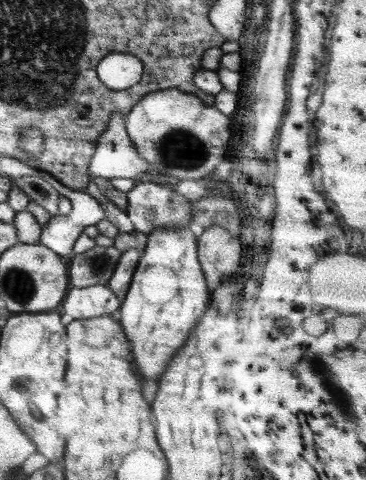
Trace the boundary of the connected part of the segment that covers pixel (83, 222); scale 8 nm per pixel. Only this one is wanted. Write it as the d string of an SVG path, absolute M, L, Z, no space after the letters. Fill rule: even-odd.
M93 190L71 195L70 214L53 215L46 226L42 226L39 242L66 259L83 230L105 218L105 212L95 196Z

